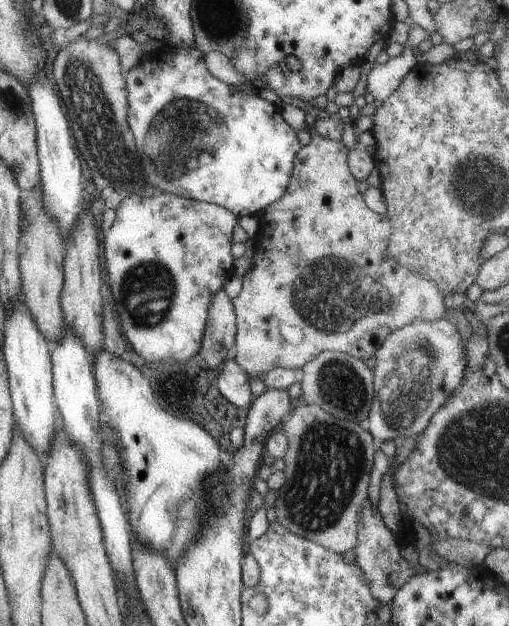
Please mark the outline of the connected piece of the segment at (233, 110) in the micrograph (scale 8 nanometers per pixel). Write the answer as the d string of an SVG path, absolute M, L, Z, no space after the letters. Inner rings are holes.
M162 43L153 45L151 57L137 63L126 75L127 99L129 99L129 113L127 120L131 127L131 132L136 140L137 153L141 157L143 163L143 171L147 177L146 183L149 187L154 186L162 192L198 200L199 202L208 202L217 206L225 207L225 210L231 211L238 219L242 216L256 215L266 206L278 201L286 191L289 181L292 177L294 162L302 145L295 132L282 117L282 109L265 99L261 99L260 95L255 92L242 92L235 86L229 86L227 83L216 79L205 64L205 55L194 46L181 48L180 50L171 49L168 44Z

